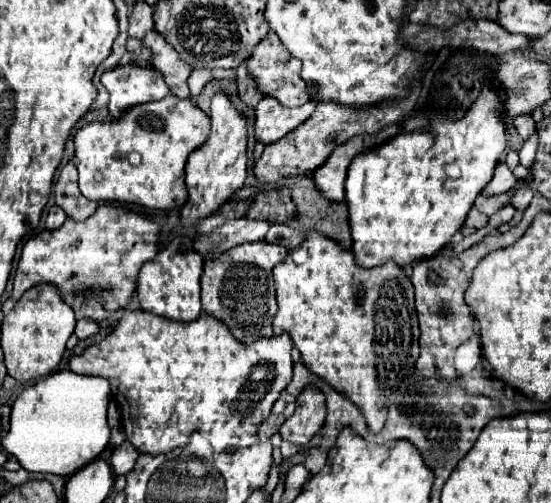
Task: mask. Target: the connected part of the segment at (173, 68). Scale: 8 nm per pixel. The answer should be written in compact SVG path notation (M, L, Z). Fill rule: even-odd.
M154 29L144 35L142 43L146 47L150 47L154 51L154 69L158 69L166 81L166 85L170 87L172 95L180 97L180 99L188 99L190 91L188 91L188 77L190 77L190 67L188 63L184 63L178 55L178 51L174 51L174 47L170 43L166 43L166 39L156 33Z

